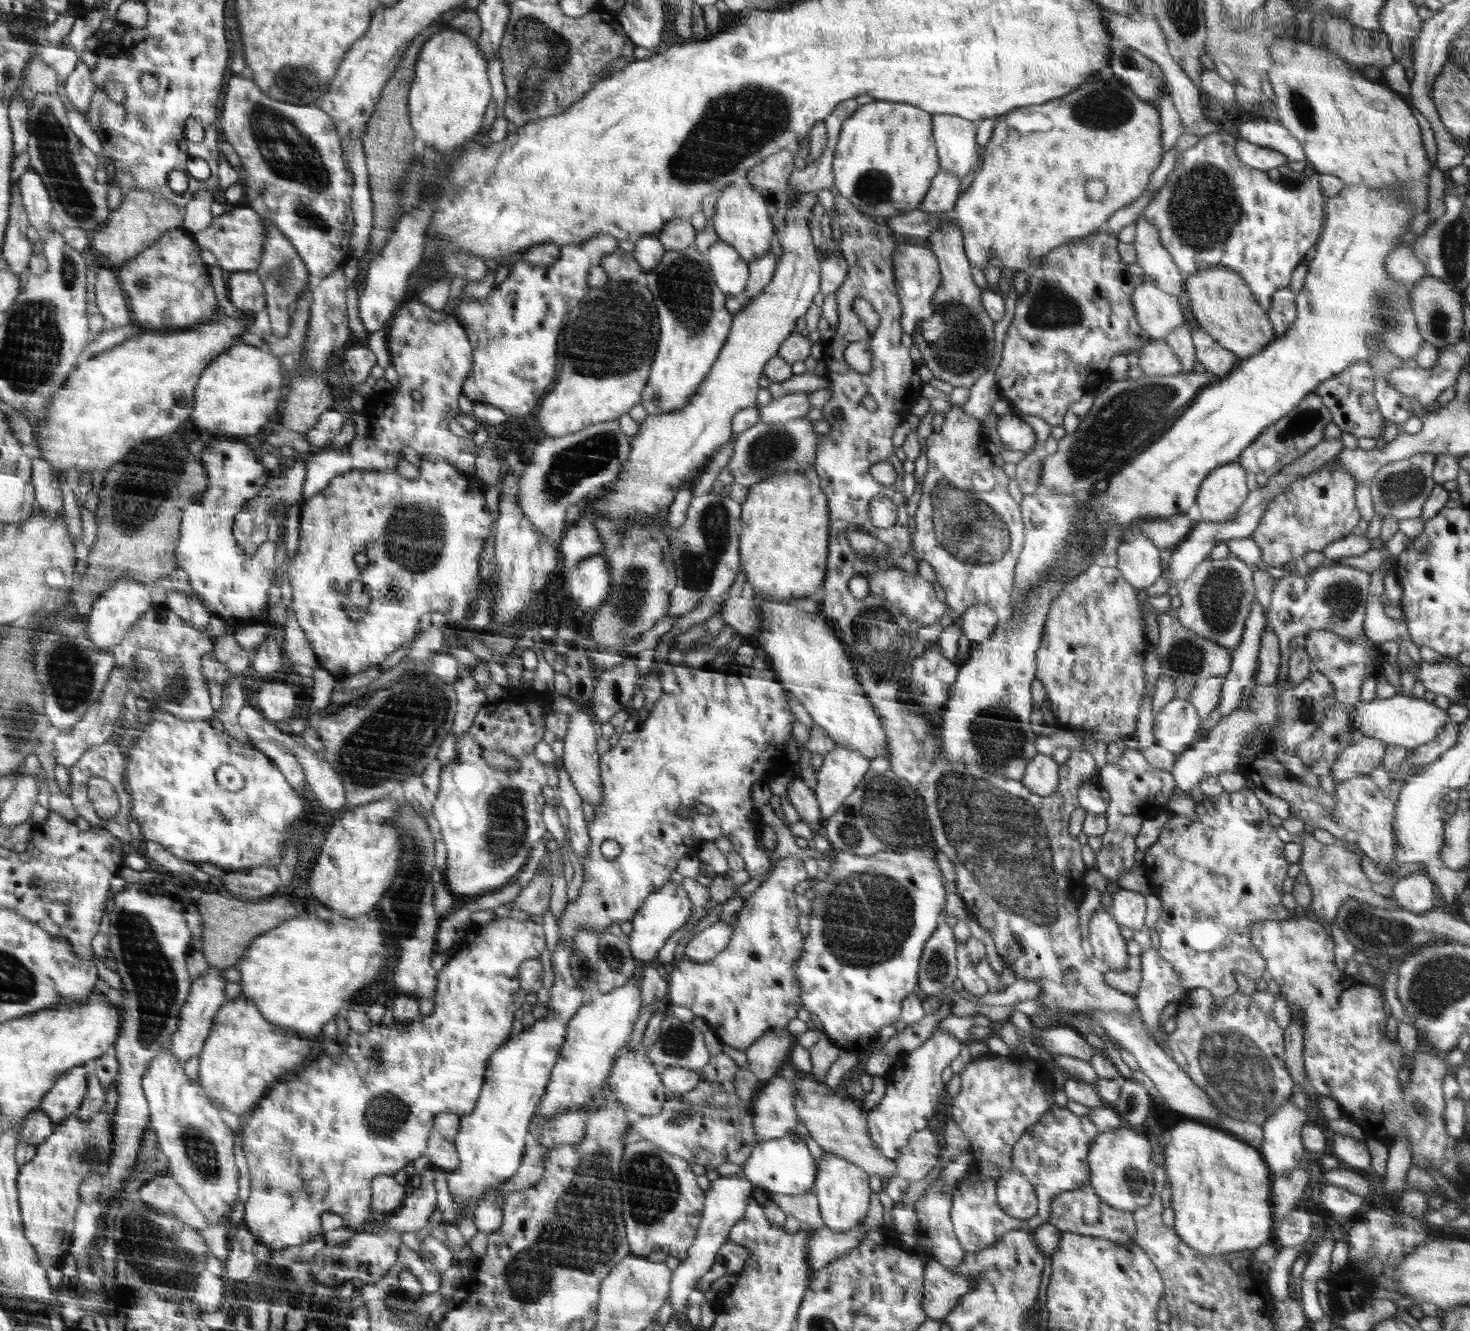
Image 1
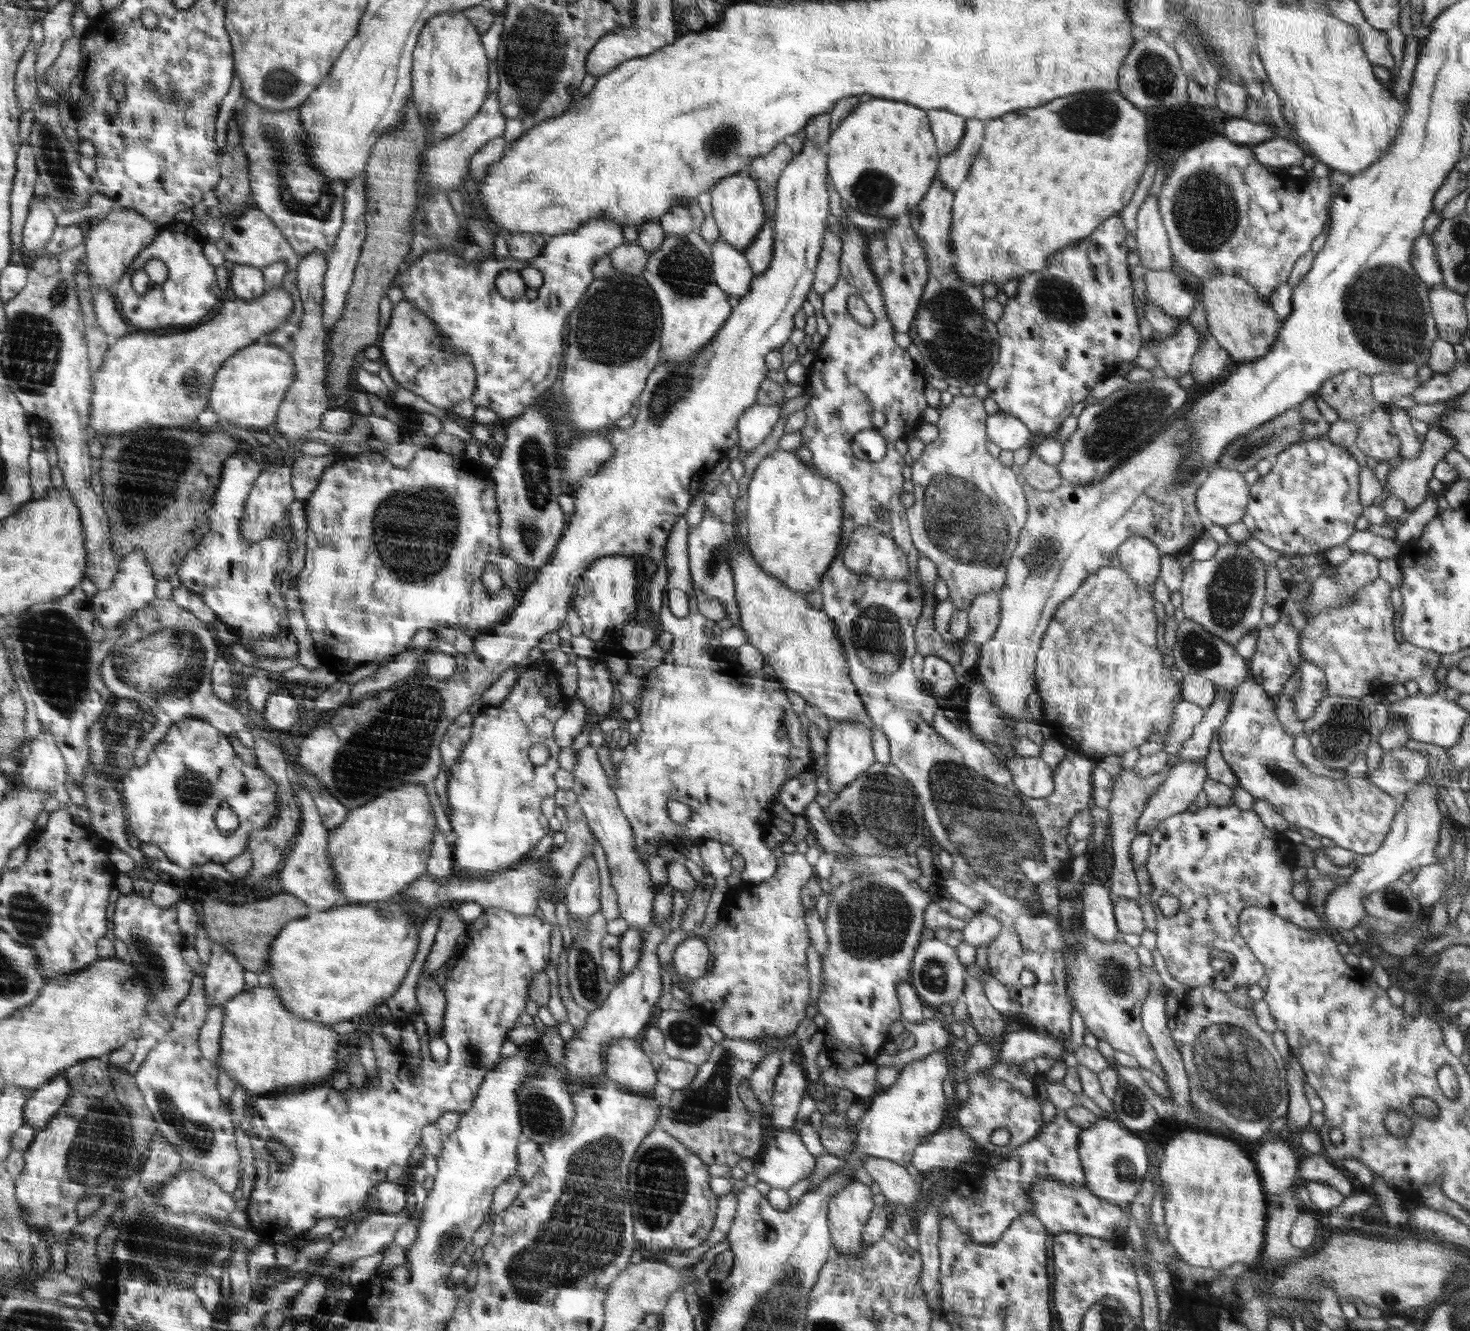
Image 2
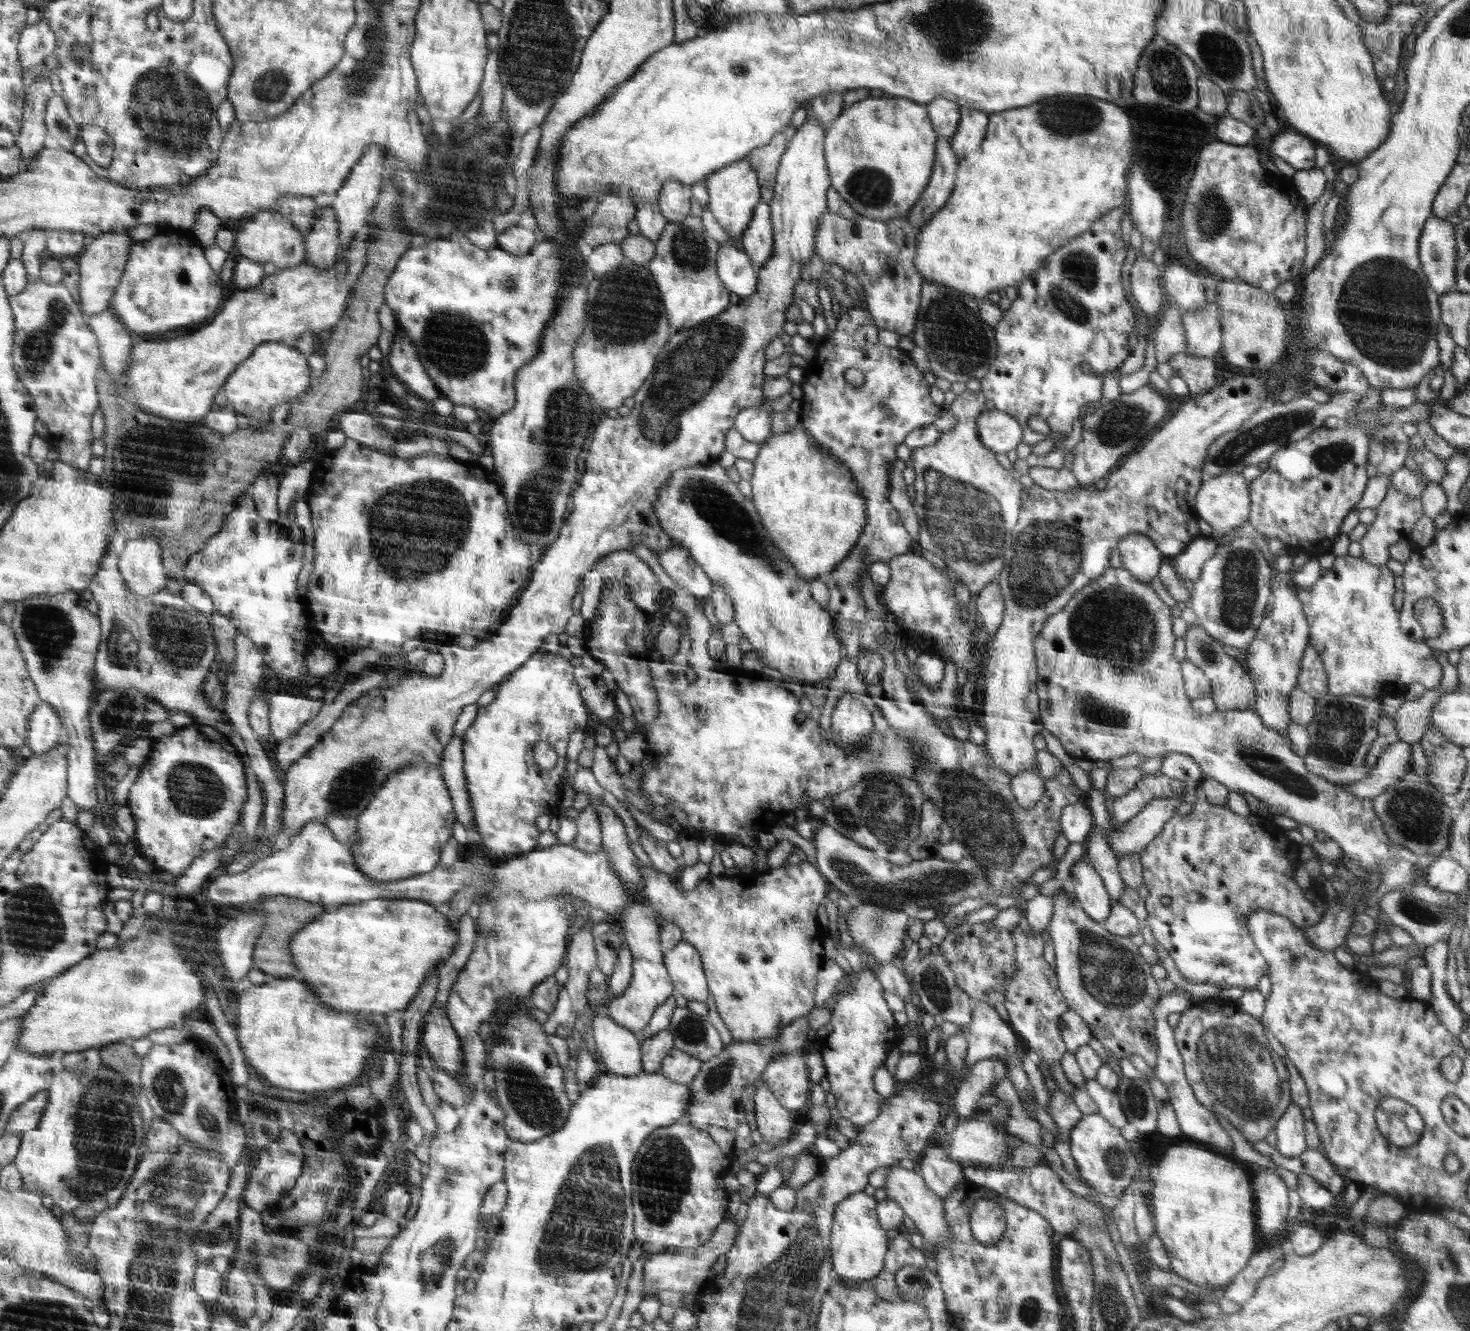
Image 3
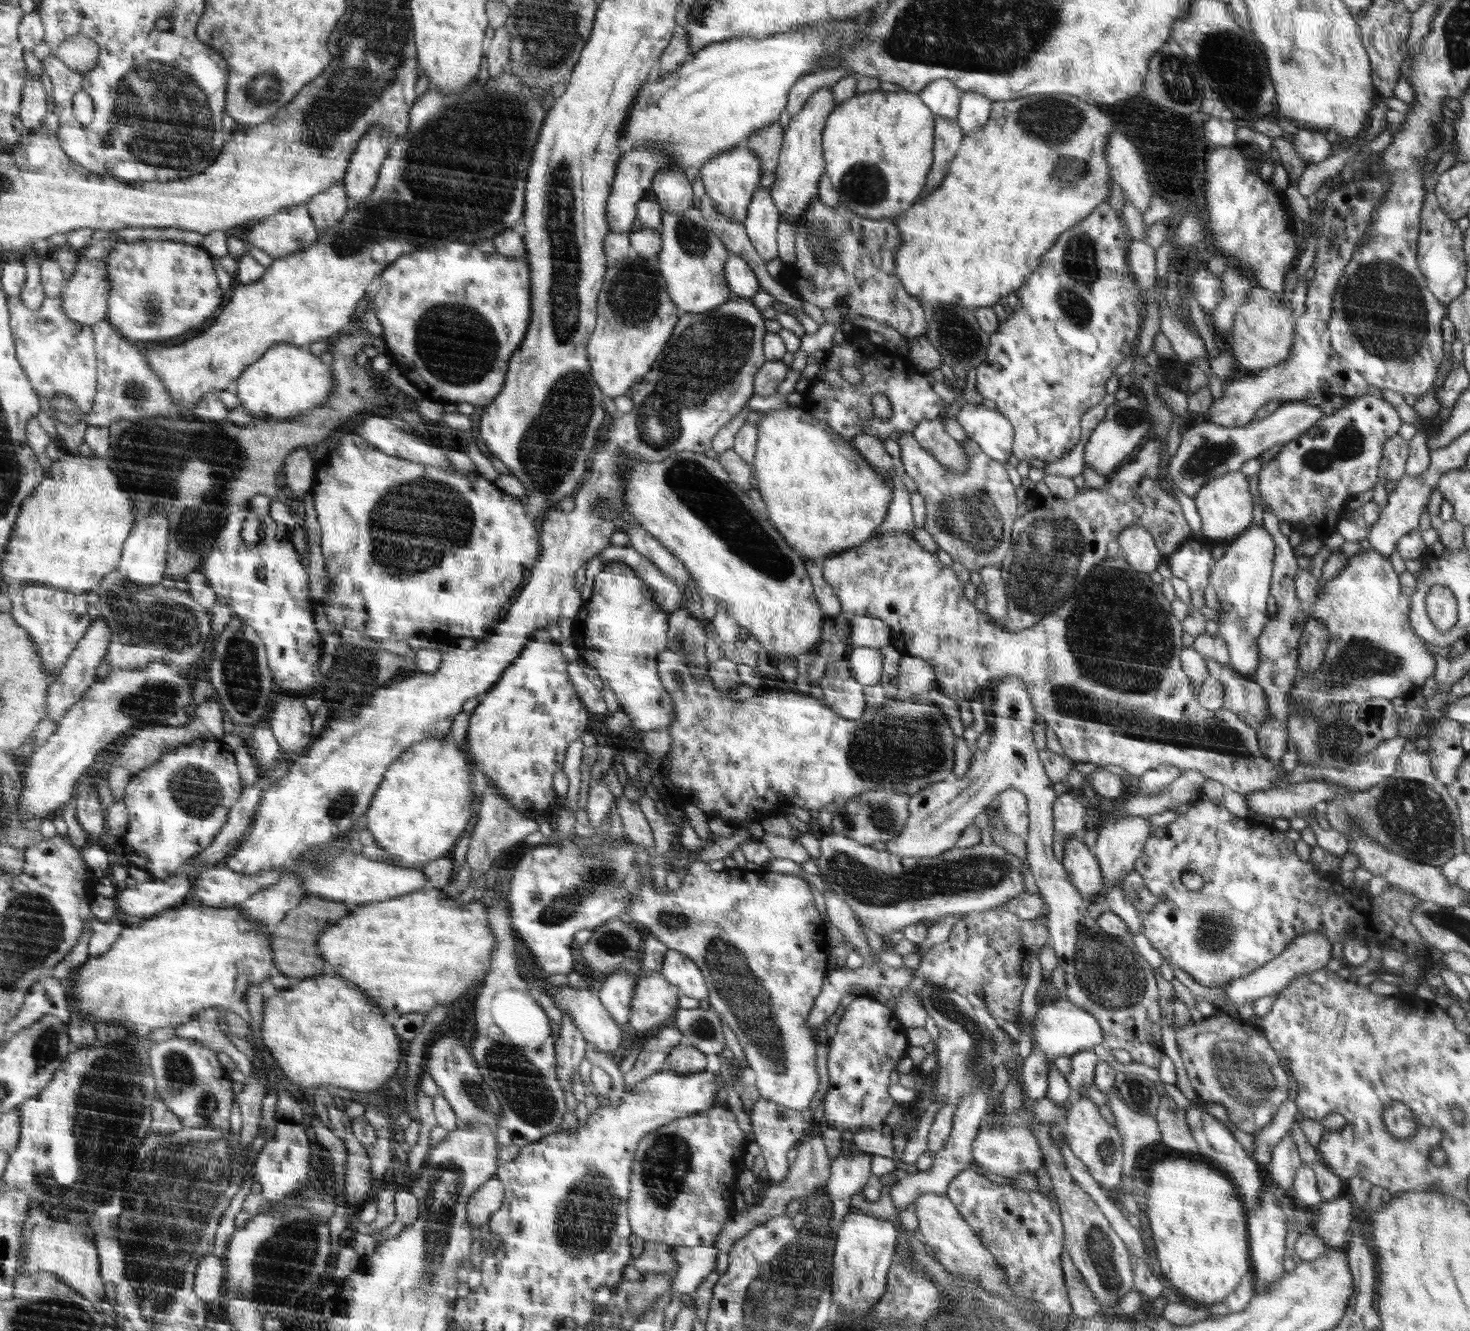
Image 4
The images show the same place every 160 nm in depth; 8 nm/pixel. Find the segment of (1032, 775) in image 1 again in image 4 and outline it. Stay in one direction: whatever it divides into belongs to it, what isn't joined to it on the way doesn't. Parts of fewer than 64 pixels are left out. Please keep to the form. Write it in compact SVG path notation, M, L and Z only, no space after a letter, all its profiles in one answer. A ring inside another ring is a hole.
M1016 789L1002 792L997 798L998 811L1002 825L1006 825L1006 831L1024 836L1028 832L1028 801L1024 794Z

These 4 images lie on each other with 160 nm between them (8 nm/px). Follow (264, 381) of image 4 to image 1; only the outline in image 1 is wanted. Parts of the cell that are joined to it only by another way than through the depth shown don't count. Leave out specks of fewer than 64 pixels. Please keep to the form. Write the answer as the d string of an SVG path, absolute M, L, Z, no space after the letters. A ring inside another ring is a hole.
M238 343L207 367L199 379L199 384L195 391L195 407L188 417L188 422L204 432L213 434L260 434L260 428L270 420L274 414L278 400L282 396L284 388L284 376L280 372L280 360L272 353L268 353L258 347L246 346Z

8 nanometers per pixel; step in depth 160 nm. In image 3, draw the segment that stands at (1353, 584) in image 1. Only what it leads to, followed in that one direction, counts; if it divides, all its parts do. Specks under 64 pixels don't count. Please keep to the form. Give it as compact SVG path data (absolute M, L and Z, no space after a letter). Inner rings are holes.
M1389 483L1384 500L1375 509L1377 510L1375 520L1367 526L1367 532L1359 540L1362 546L1360 560L1366 560L1368 564L1374 564L1374 566L1382 566L1390 560L1389 548L1399 540L1407 538L1414 524L1423 516L1423 506L1421 499L1409 499L1403 492L1395 489L1392 483Z

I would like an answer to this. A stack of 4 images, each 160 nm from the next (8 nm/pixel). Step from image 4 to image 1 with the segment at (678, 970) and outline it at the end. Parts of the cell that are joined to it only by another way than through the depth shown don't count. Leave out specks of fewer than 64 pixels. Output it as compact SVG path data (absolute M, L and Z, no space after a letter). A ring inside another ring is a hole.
M737 915L733 916L731 923L724 923L721 919L712 923L694 935L686 944L684 954L696 962L706 963L712 960L727 946L736 925L738 925Z

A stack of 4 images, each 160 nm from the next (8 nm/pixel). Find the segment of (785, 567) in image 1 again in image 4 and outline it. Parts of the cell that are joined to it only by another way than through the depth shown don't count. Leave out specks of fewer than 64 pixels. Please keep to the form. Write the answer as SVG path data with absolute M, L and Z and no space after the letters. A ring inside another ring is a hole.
M794 406L789 408L784 408L784 410L770 410L766 412L762 420L757 424L758 426L758 438L755 446L755 459L754 459L754 472L757 478L757 484L754 486L758 488L761 494L762 500L764 501L765 507L767 508L767 514L771 520L771 524L775 526L776 530L783 536L787 544L791 546L795 551L803 558L803 560L812 560L812 562L819 563L825 558L830 558L830 556L836 556L842 550L851 549L858 547L859 544L866 542L873 536L875 530L882 524L884 517L887 515L888 507L893 495L893 478L892 482L890 479L883 477L877 473L877 470L872 467L872 464L860 464L860 472L858 472L858 462L852 462L848 460L846 456L842 456L838 452L838 446L832 442L832 438L828 436L828 432L814 424L812 416L810 420L806 418L805 406Z

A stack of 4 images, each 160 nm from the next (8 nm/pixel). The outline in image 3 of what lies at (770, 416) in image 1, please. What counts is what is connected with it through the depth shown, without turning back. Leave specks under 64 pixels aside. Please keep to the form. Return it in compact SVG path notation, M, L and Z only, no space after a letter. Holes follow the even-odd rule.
M746 408L736 416L735 428L747 441L763 443L771 434L770 409Z

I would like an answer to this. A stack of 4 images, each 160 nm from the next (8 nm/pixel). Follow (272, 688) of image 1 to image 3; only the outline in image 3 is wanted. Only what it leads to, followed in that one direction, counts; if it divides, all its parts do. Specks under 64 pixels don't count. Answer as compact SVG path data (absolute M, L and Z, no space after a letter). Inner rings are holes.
M276 694L269 698L269 723L272 736L277 742L296 736L310 720L322 710L323 700L294 696L294 694Z

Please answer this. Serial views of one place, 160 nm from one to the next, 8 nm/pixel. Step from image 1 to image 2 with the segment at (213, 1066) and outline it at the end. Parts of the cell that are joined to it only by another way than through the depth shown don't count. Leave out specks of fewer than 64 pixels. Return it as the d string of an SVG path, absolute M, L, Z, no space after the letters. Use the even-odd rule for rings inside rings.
M270 985L252 987L252 992L243 991L223 1004L223 1027L220 1036L220 1066L228 1076L234 1078L236 1084L243 1085L247 1094L260 1097L262 1092L270 1090L286 1090L292 1086L294 1090L306 1090L315 1085L326 1084L330 1076L336 1074L336 1050L340 1046L338 1034L329 1025L320 1021L311 1021L296 1016L283 1005L279 994Z

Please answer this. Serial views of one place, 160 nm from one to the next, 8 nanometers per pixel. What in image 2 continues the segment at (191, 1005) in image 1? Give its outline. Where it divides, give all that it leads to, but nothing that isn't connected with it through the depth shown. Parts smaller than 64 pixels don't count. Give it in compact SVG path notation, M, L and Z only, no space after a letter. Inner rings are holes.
M211 943L203 984L209 1010L214 1005L223 1005L244 991L244 970L230 949L218 943Z

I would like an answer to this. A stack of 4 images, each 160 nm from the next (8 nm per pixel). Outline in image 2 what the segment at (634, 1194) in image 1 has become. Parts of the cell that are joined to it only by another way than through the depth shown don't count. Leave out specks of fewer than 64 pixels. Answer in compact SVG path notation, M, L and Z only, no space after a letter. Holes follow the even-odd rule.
M655 1128L635 1152L629 1166L629 1175L632 1216L636 1221L636 1240L640 1240L640 1244L644 1244L646 1250L652 1253L683 1253L706 1242L716 1218L716 1196L712 1194L708 1184L708 1166L696 1153L689 1151L684 1143L676 1140L670 1133Z

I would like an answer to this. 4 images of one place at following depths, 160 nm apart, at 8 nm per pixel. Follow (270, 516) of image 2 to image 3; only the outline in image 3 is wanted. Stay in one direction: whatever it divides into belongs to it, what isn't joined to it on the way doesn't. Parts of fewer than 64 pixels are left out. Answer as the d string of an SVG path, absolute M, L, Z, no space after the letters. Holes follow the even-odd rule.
M259 476L250 488L252 500L258 513L262 519L277 520L280 515L277 505L277 494L279 491L279 480L276 476Z

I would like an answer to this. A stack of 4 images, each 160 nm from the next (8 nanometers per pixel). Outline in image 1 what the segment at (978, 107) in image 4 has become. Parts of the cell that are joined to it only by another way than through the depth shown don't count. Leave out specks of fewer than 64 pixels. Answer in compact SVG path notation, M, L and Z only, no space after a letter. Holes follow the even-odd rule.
M940 170L918 208L929 213L952 211L959 199L959 192L960 179L950 171Z

